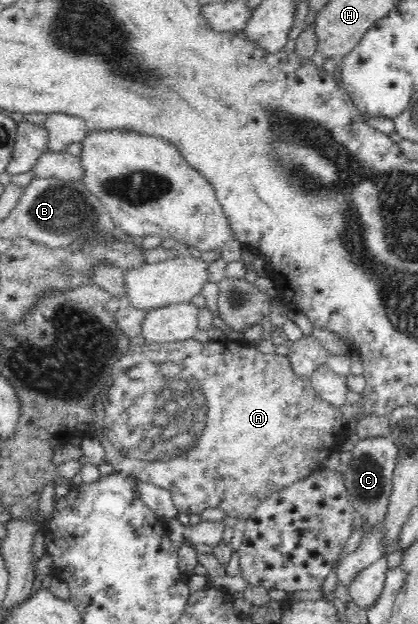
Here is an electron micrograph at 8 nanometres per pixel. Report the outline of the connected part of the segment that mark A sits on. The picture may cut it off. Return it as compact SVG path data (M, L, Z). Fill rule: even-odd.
M229 338L222 340L208 340L200 342L195 339L174 341L168 343L149 343L143 345L135 344L127 352L126 356L118 362L115 368L111 388L103 396L103 402L95 402L93 435L98 438L104 447L104 460L112 465L114 471L129 476L137 481L147 482L154 486L165 488L171 493L175 507L179 513L187 515L200 515L210 508L223 509L225 515L239 519L241 523L246 522L261 502L273 491L282 490L291 486L299 479L306 478L320 468L321 462L331 454L340 449L343 436L347 434L347 419L341 419L340 407L321 398L314 387L309 384L307 376L299 376L292 369L290 358L287 355L277 353L263 354L255 344L247 345L246 342L233 341Z

